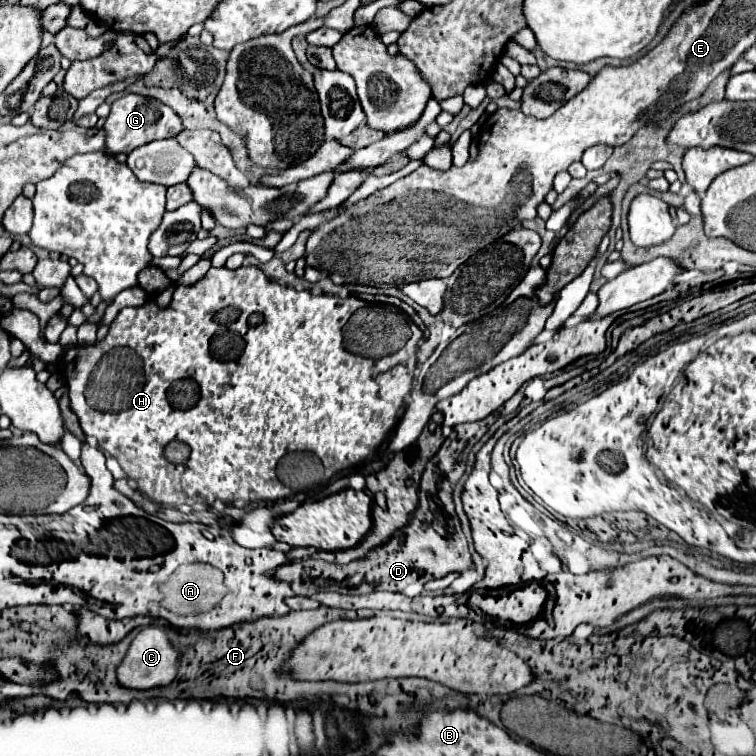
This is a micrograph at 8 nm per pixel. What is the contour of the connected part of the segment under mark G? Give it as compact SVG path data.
M126 94L112 102L112 110L104 122L104 130L106 130L106 142L104 142L102 150L108 156L116 156L116 154L130 154L134 148L144 146L148 142L176 136L182 130L182 122L180 122L178 114L172 108L168 108L166 104L162 104L154 98Z

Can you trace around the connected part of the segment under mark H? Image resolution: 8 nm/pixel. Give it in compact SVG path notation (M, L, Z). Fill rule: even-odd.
M240 266L236 270L210 268L208 274L196 284L192 286L178 284L172 294L172 302L166 308L160 308L154 298L148 298L146 304L138 308L122 308L118 316L114 318L114 322L110 324L110 330L104 336L104 340L98 340L96 344L90 344L90 346L74 348L74 368L70 376L66 378L70 410L78 416L78 422L84 434L90 438L96 438L100 450L116 458L122 470L126 472L126 476L136 482L138 490L158 504L191 507L195 502L212 505L214 500L230 502L234 498L240 498L244 502L284 500L288 498L288 488L278 480L276 464L288 450L314 452L322 460L326 478L332 478L336 472L356 468L358 464L362 464L376 452L376 448L394 430L398 422L398 410L402 408L406 396L412 390L412 378L416 368L414 350L416 350L416 340L420 338L422 338L422 332L402 312L394 310L392 306L378 306L378 304L368 306L364 300L356 296L348 296L342 300L338 296L326 296L326 294L314 296L306 290L298 292L290 286L280 286L276 282L270 282L264 276L264 272L256 266ZM192 380L198 384L198 394L192 394ZM170 440L182 440L190 446L192 452L186 464L174 466L172 462L164 458L164 446Z

